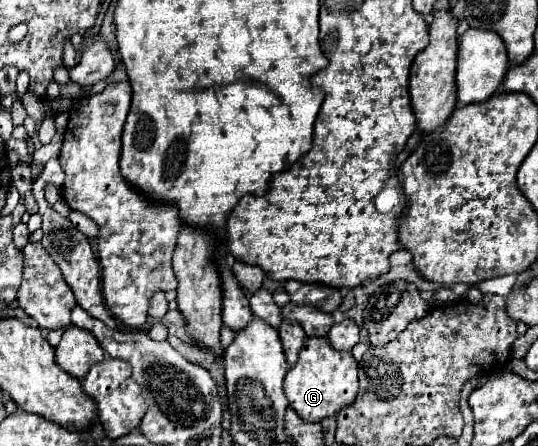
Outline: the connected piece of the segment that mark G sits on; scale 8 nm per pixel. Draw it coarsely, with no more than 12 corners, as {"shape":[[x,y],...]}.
{"shape":[[311,337],[285,377],[305,421],[337,415],[357,397],[357,361]]}

